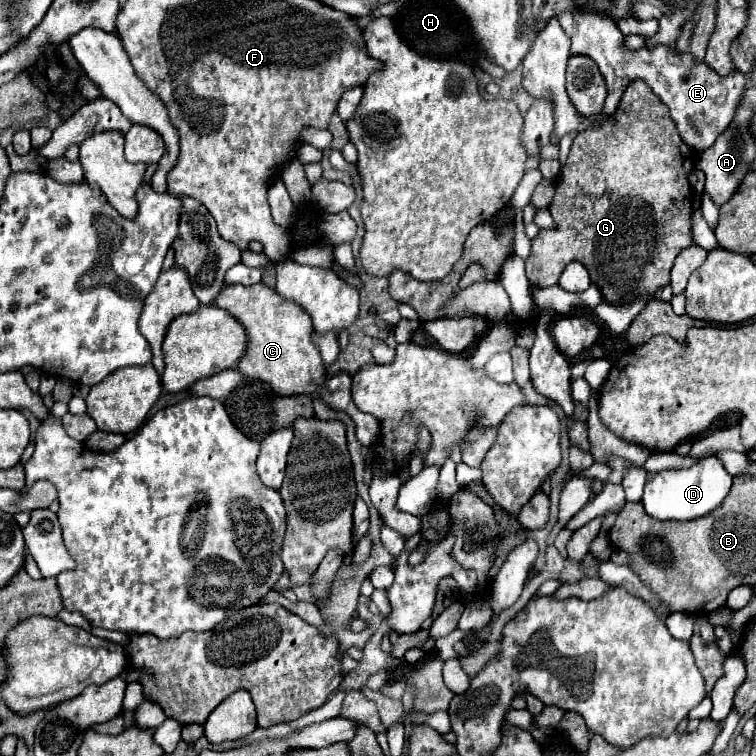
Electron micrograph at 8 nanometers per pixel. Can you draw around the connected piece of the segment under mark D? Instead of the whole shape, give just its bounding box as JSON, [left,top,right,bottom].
[641,458,733,520]

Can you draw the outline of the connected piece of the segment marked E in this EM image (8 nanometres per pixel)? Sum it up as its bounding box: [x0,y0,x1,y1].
[559,12,751,150]

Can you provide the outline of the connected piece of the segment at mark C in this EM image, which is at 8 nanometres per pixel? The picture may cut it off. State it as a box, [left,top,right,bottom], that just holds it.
[215,282,379,446]

